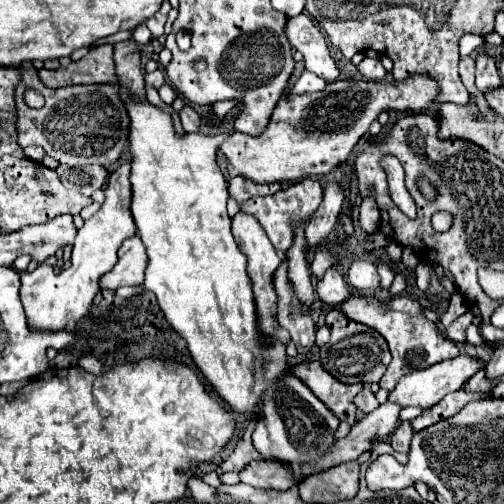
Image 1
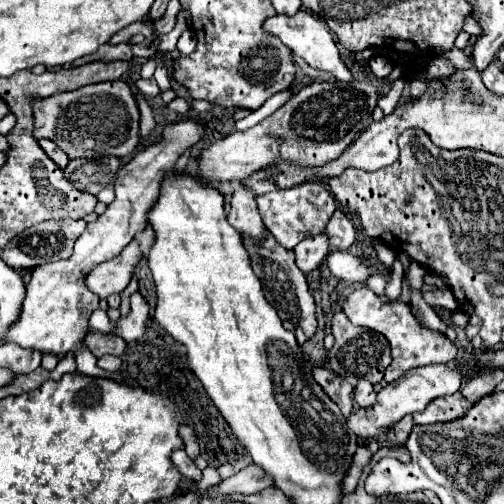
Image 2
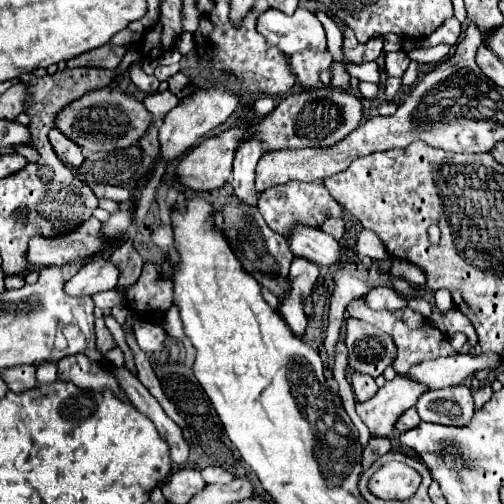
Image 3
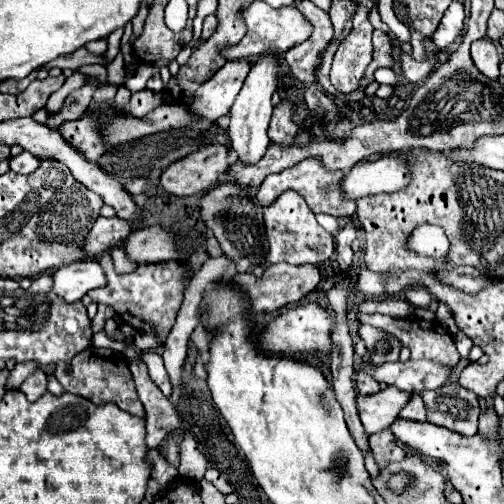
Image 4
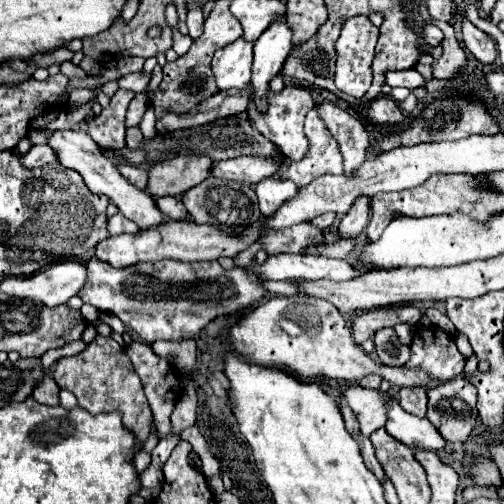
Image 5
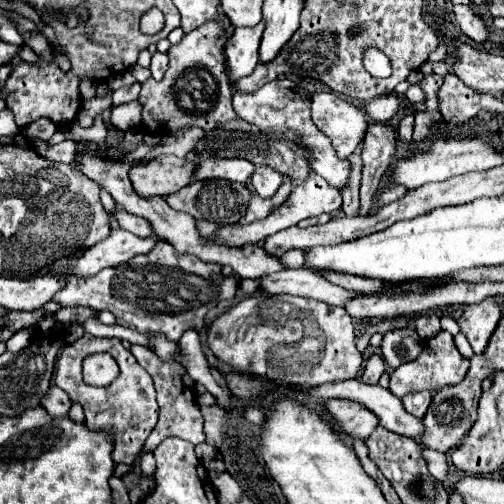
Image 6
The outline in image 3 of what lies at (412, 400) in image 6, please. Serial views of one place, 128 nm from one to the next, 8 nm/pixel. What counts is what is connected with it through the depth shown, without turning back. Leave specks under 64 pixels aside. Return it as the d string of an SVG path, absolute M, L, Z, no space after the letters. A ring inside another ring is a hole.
M410 408L408 412L404 412L404 414L398 418L396 430L402 434L402 432L406 432L406 430L410 430L410 428L416 428L418 424L420 424L420 416L418 416L416 408Z

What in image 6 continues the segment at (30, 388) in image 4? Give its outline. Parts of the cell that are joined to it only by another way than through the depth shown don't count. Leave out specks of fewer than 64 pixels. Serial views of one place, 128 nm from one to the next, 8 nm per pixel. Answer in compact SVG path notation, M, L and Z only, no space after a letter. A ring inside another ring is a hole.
M52 384L48 396L44 396L44 404L42 406L46 408L46 412L50 416L64 416L70 410L70 398L56 384Z

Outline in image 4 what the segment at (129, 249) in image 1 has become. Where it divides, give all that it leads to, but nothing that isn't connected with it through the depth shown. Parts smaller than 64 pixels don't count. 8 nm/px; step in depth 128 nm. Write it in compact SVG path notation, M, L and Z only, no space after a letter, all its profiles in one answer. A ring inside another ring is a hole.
M80 260L54 272L54 292L66 302L78 302L90 290L108 284L104 270L96 260Z

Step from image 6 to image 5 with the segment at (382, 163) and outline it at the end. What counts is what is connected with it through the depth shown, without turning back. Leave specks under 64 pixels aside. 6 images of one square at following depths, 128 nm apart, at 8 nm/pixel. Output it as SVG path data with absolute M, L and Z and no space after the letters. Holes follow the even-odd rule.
M358 198L356 204L350 208L350 212L340 220L338 224L338 234L340 238L358 238L362 230L366 228L370 220L370 210L368 210L368 198Z

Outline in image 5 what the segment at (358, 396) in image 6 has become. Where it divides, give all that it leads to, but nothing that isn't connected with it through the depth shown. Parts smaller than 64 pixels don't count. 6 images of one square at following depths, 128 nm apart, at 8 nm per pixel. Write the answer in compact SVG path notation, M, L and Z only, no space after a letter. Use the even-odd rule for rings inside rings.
M392 400L388 404L388 422L384 428L402 444L410 444L410 448L438 452L444 450L448 444L430 420L404 412L398 400Z

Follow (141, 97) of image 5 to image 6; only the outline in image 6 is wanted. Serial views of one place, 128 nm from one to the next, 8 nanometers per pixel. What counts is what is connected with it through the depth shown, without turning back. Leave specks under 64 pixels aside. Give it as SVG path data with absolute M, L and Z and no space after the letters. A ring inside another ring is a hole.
M136 100L136 102L130 102L130 104L114 106L110 118L112 118L112 122L116 124L118 130L126 132L126 130L130 130L130 128L140 124L140 112L142 112L140 110L140 102Z

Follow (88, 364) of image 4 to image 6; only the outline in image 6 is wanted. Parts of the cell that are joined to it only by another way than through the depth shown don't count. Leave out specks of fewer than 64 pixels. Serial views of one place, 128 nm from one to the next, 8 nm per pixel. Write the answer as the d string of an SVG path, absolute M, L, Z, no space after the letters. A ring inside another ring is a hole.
M84 334L80 340L76 340L74 344L66 346L60 352L56 362L54 382L70 396L70 400L82 404L88 428L114 432L116 436L114 452L112 452L114 462L134 464L134 460L140 456L144 448L144 440L150 436L152 428L156 426L158 404L156 404L156 390L150 374L136 362L130 350L126 350L118 338L94 338L90 334ZM98 352L108 352L118 362L118 368L120 368L118 378L106 388L94 388L82 380L82 360Z

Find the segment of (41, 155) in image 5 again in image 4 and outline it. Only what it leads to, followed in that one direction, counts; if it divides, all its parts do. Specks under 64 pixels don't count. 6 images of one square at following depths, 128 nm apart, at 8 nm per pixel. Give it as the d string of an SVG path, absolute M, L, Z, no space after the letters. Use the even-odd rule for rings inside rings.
M20 152L18 156L10 158L10 170L18 172L18 174L30 174L40 166L40 160L36 156L32 156L30 152Z

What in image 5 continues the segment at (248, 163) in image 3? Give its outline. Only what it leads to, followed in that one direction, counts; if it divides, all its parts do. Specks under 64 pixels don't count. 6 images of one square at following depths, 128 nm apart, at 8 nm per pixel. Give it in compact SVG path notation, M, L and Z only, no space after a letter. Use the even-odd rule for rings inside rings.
M280 18L276 22L272 22L270 28L254 44L250 106L256 106L256 110L260 114L268 110L270 80L280 74L280 68L282 68L284 60L288 58L288 52L292 48L290 38L292 38L292 32L288 28L288 22L286 22L286 18L284 20Z

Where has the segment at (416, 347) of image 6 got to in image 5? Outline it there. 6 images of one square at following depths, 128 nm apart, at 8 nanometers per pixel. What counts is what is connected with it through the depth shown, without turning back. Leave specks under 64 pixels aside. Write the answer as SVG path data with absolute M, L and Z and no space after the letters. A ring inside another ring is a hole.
M380 328L374 334L374 346L378 360L388 366L404 366L410 358L410 348L398 342L394 328Z

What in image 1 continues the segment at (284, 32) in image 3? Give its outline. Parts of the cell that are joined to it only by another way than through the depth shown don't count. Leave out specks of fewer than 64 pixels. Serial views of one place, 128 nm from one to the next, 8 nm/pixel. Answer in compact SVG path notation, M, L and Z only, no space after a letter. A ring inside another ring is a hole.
M298 14L290 18L286 24L286 36L290 44L302 52L308 72L324 78L326 82L334 82L338 78L338 64L328 52L324 34L310 16Z

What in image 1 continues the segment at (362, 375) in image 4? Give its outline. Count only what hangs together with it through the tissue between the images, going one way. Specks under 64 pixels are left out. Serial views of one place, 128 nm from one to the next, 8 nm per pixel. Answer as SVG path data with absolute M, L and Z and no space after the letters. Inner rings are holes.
M364 386L364 390L362 390L352 402L354 402L354 406L356 406L362 414L370 414L372 410L376 410L376 408L380 406L378 400L376 400L376 396L370 392L368 386Z

